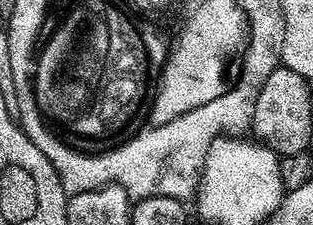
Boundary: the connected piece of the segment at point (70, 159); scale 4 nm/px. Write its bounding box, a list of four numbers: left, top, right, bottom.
[16,74,265,200]

